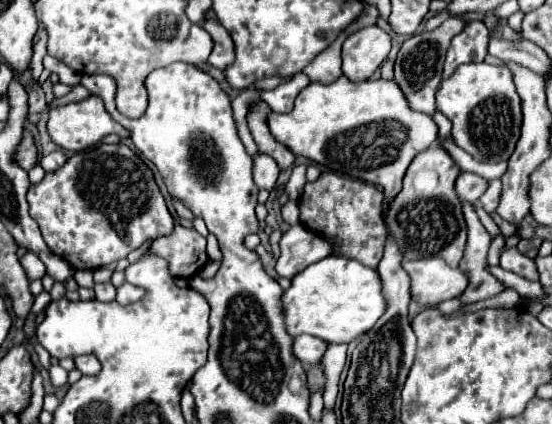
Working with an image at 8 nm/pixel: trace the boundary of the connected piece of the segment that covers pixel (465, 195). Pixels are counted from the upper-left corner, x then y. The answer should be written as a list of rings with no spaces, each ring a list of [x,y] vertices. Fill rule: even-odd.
[[[461,173],[457,177],[457,195],[461,201],[469,201],[475,205],[487,187],[489,187],[489,181],[481,175]]]

